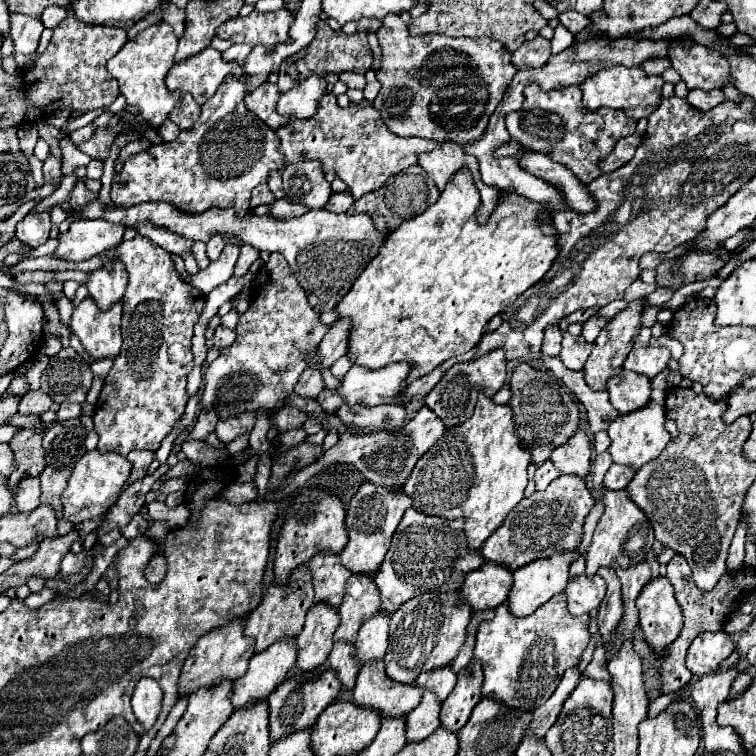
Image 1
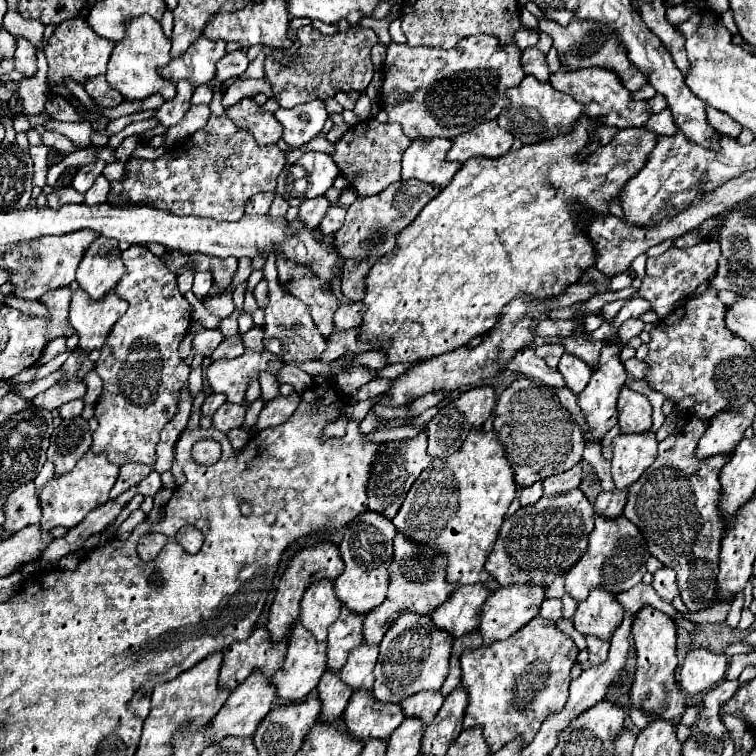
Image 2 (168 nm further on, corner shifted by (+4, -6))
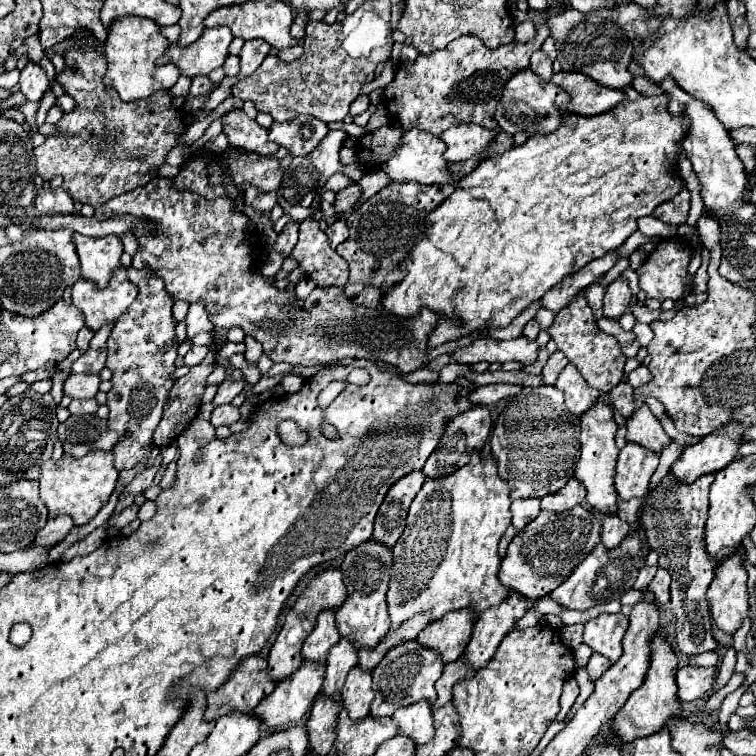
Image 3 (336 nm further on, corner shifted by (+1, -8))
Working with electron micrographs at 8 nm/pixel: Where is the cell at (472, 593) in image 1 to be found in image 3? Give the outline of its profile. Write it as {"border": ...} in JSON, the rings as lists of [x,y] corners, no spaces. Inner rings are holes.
{"border":[[[451,611],[443,619],[429,623],[417,637],[417,641],[429,649],[441,653],[445,663],[459,659],[471,639],[475,615],[471,611]]]}

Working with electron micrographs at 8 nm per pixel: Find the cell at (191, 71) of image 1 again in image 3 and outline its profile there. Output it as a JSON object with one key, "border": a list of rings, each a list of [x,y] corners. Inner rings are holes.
{"border":[[[229,27],[205,29],[195,43],[179,51],[179,59],[175,59],[173,63],[185,77],[209,75],[211,71],[221,67],[229,57],[227,49],[231,41],[233,41],[233,35]]]}

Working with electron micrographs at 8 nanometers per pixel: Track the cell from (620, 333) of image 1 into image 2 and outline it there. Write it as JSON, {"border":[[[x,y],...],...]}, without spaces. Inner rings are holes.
{"border":[[[608,343],[604,349],[602,349],[602,355],[600,355],[600,367],[592,373],[592,379],[590,383],[586,385],[586,389],[578,395],[578,405],[584,413],[584,419],[586,419],[586,425],[588,425],[588,433],[594,441],[602,441],[604,435],[618,423],[618,411],[616,411],[616,401],[618,401],[618,395],[620,395],[620,389],[624,385],[624,379],[626,379],[626,371],[624,371],[624,365],[618,357],[620,349],[618,345],[612,345]]]}

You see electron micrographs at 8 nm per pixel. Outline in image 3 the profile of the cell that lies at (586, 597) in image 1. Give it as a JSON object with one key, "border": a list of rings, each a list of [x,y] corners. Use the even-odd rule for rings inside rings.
{"border":[[[601,613],[599,617],[585,623],[583,643],[587,643],[595,653],[601,653],[611,659],[611,663],[615,663],[623,653],[623,637],[627,627],[629,619],[623,613]]]}

